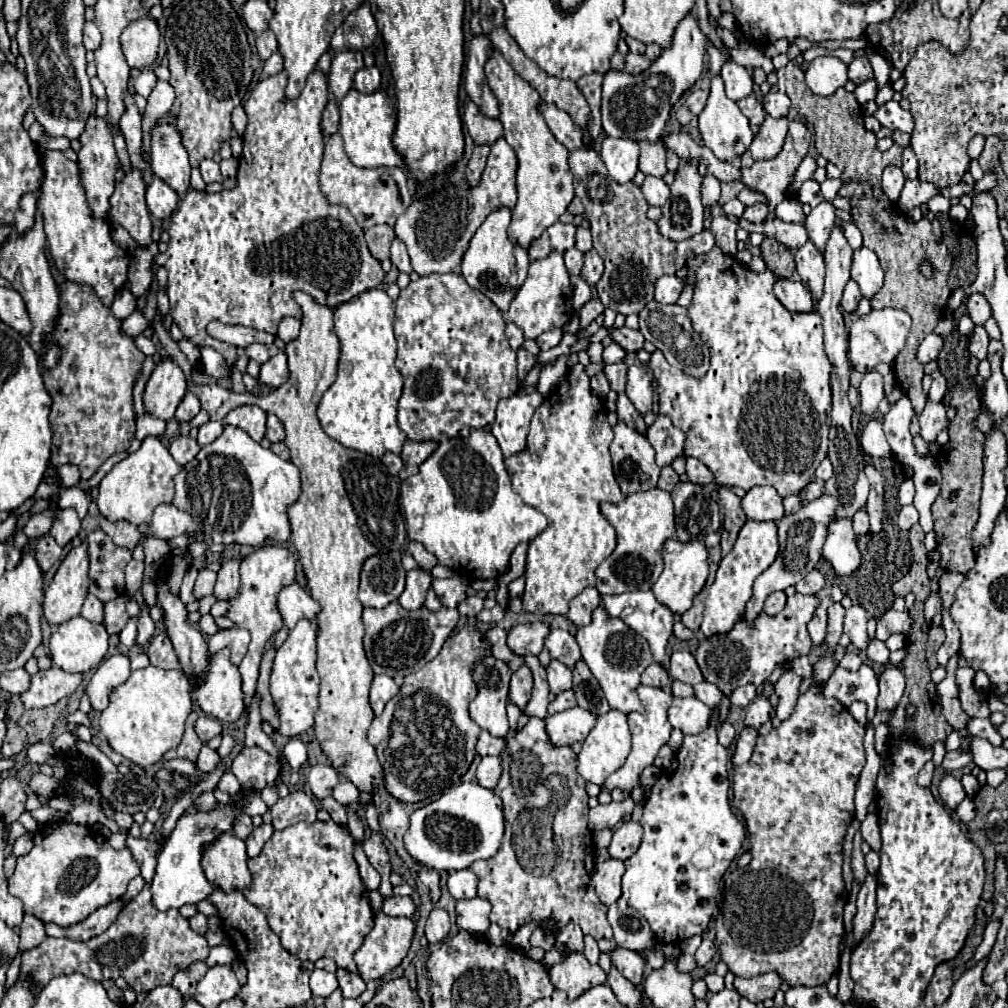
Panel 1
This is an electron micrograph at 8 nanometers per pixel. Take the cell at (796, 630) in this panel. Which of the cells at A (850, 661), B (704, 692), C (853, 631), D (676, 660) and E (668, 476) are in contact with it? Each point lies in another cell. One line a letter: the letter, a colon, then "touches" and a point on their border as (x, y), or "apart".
A: apart
B: touches (714, 685)
C: apart
D: touches (699, 667)
E: apart

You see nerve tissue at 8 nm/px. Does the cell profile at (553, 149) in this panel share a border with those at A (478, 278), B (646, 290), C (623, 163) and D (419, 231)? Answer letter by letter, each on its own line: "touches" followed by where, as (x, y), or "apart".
A: touches (508, 235)
B: touches (571, 174)
C: apart
D: touches (516, 169)

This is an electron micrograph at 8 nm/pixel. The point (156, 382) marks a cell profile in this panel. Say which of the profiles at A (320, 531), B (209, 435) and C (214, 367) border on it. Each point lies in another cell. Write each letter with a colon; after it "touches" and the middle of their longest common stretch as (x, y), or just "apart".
A: touches (181, 369)
B: apart
C: apart

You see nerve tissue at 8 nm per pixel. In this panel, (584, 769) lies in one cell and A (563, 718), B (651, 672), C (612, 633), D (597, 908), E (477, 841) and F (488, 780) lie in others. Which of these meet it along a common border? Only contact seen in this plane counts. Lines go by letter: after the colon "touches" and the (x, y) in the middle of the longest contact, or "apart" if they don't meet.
A: touches (589, 731)
B: apart
C: touches (620, 711)
D: touches (577, 770)
E: apart
F: apart

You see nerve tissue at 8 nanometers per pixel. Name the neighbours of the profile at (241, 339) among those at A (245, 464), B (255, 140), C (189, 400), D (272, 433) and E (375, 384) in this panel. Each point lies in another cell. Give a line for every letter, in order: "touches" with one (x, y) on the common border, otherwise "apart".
A: apart
B: touches (233, 324)
C: apart
D: apart
E: apart

